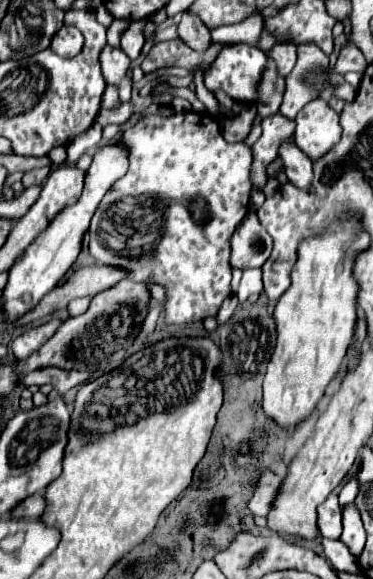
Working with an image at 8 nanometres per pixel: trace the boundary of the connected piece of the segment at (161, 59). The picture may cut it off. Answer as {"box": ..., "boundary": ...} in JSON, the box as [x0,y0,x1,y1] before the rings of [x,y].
{"box":[141,37,221,73],"boundary":[[[177,37],[177,39],[171,39],[171,41],[155,43],[151,47],[151,51],[147,53],[141,67],[143,67],[145,73],[151,73],[151,71],[157,71],[157,69],[163,69],[163,67],[191,69],[195,65],[203,65],[203,69],[205,69],[217,57],[219,49],[221,49],[221,43],[213,43],[209,47],[209,51],[195,53]]]}

